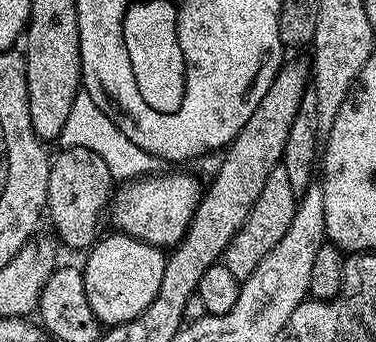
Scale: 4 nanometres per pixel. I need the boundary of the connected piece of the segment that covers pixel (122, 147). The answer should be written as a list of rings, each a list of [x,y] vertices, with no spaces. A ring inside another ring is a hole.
[[[79,89],[76,101],[72,101],[72,110],[64,121],[60,143],[62,147],[92,149],[92,153],[100,153],[104,165],[108,165],[108,173],[115,181],[141,179],[155,174],[160,167],[160,160],[156,156],[140,149],[140,145],[128,141],[128,137],[120,133],[118,126],[102,112],[100,105],[96,105],[96,101],[92,101],[92,97],[84,89]]]

